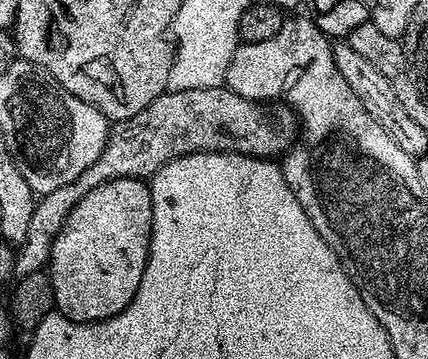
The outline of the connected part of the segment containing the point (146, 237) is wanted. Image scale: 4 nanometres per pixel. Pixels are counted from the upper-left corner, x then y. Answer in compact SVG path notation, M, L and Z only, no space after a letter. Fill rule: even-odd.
M127 177L126 179L107 181L86 195L74 211L68 216L62 231L52 244L52 255L50 258L50 276L54 287L54 299L56 300L55 312L69 317L72 321L105 321L114 315L118 315L134 299L138 287L142 283L142 275L148 266L148 248L152 245L152 191L147 180L138 177Z

